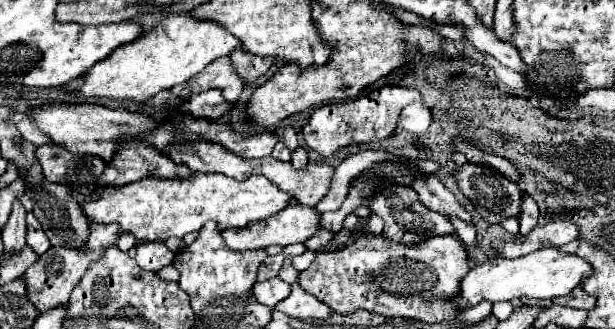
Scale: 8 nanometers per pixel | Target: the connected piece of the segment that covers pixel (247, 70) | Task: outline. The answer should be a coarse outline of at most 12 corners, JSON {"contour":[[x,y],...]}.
{"contour":[[241,49],[229,55],[243,83],[267,73],[271,57],[251,57]]}

